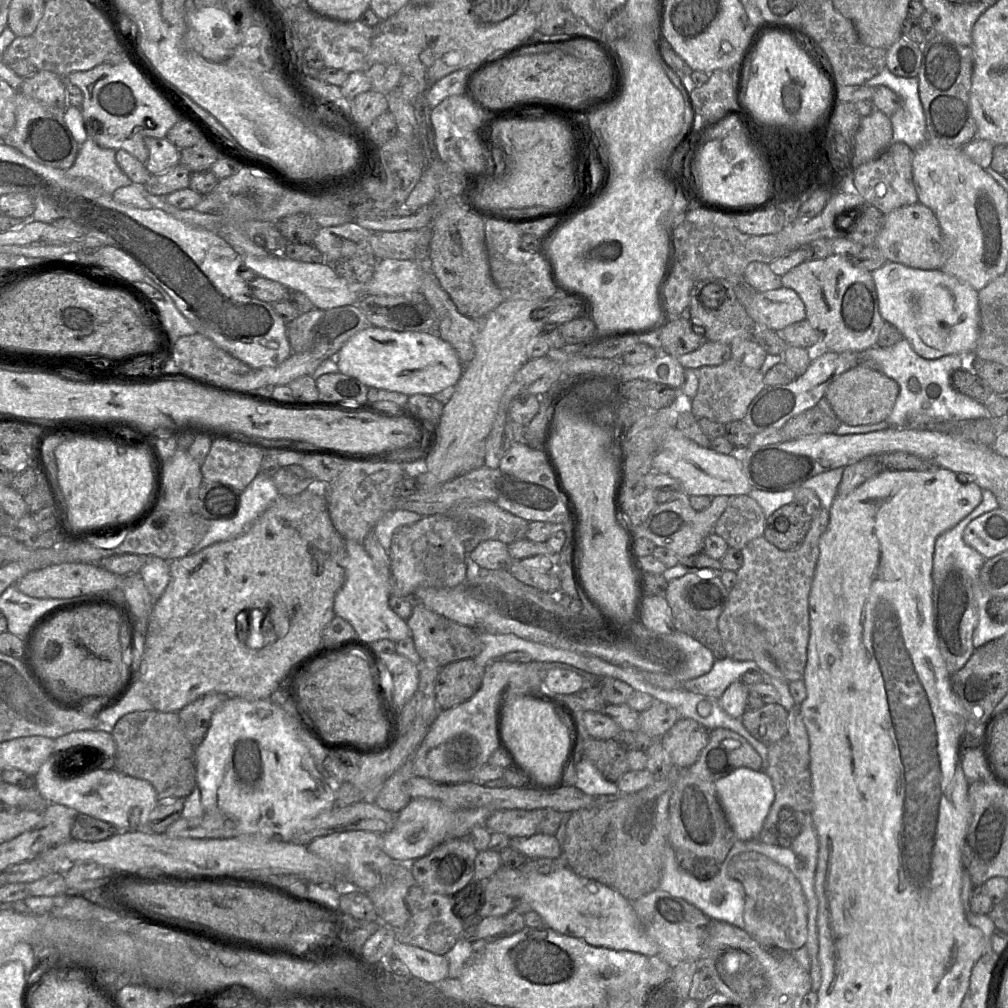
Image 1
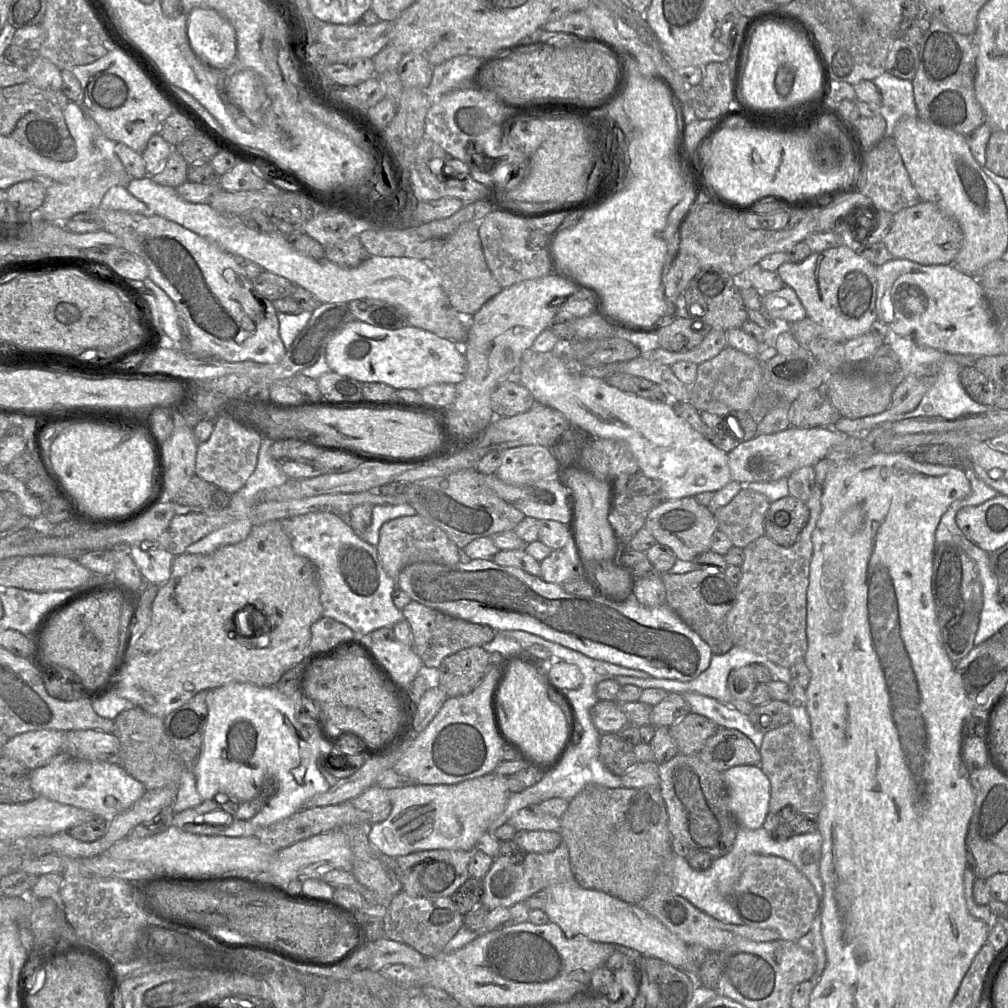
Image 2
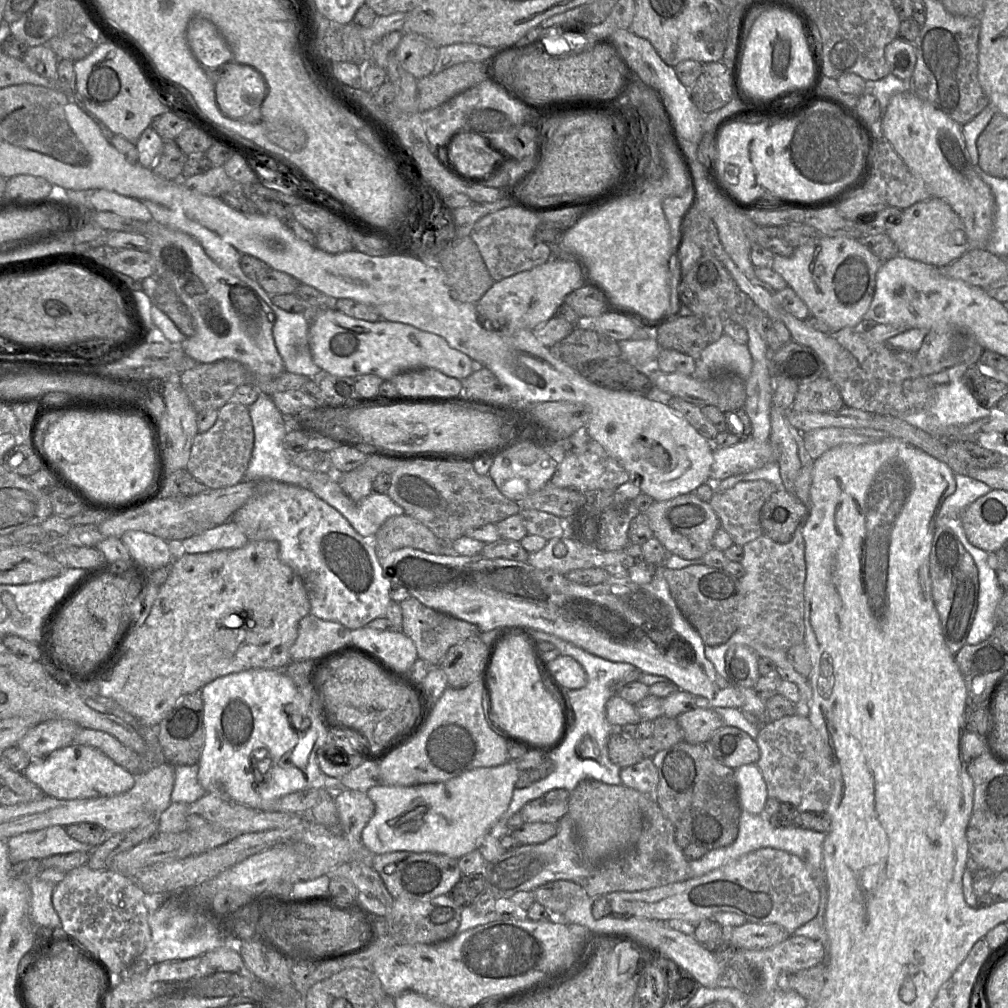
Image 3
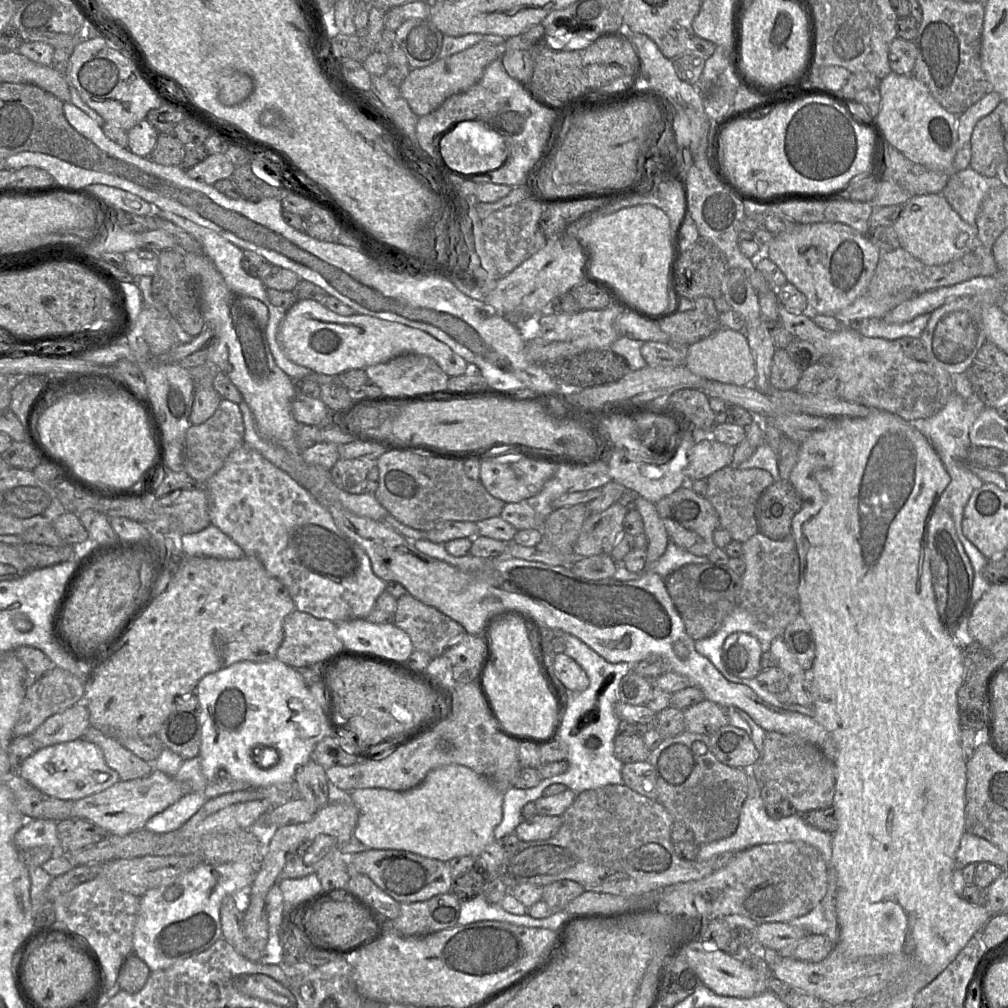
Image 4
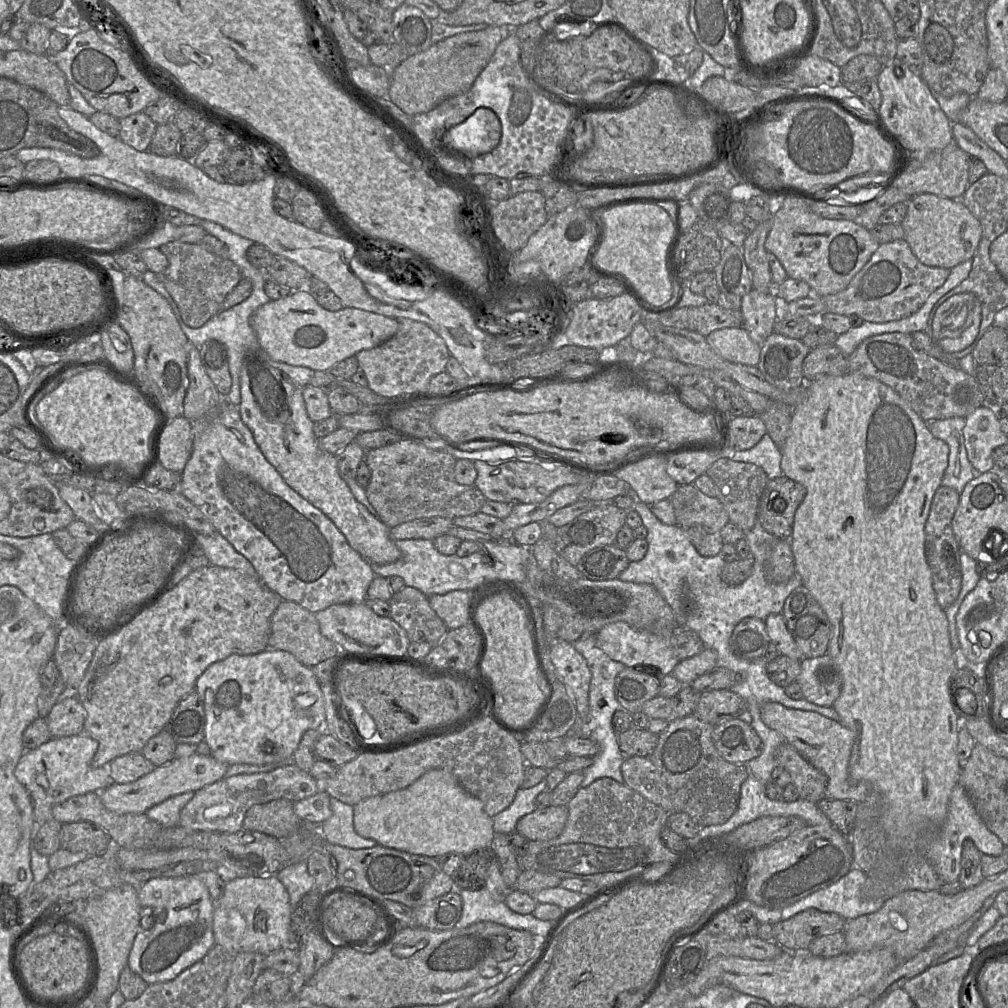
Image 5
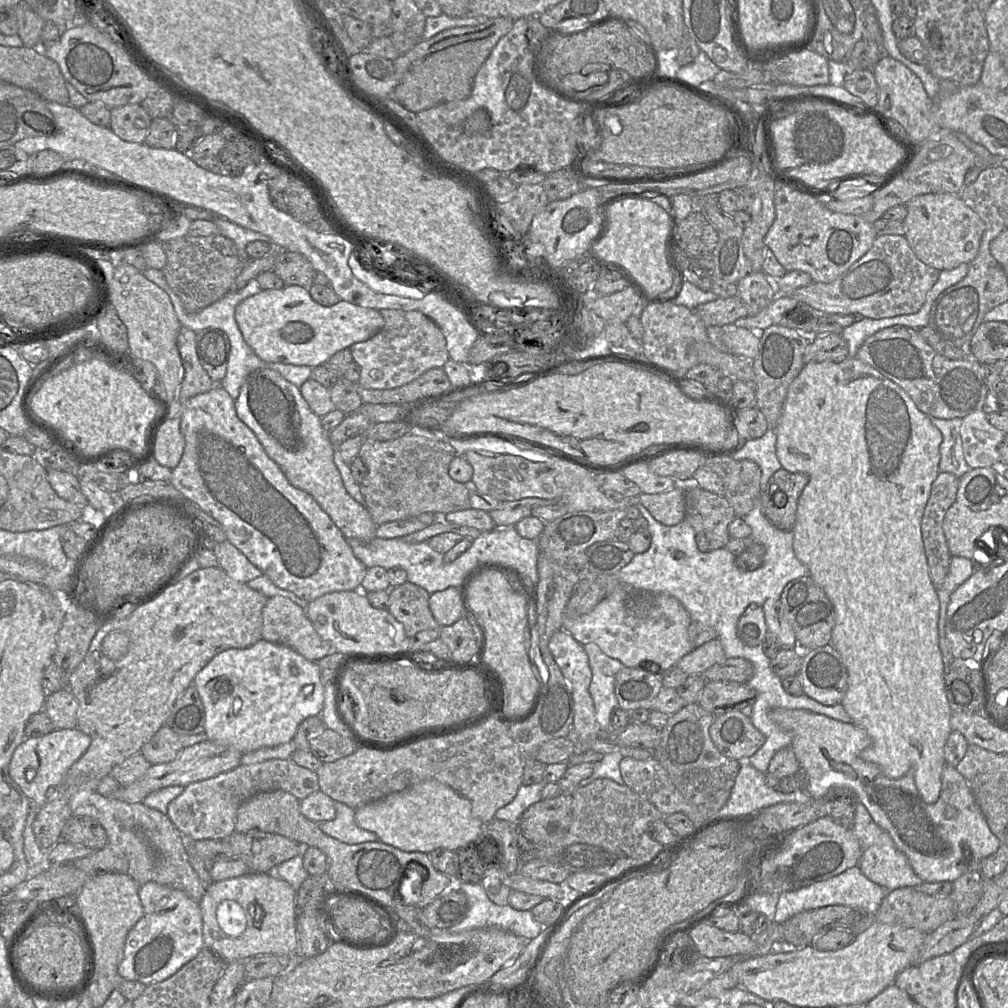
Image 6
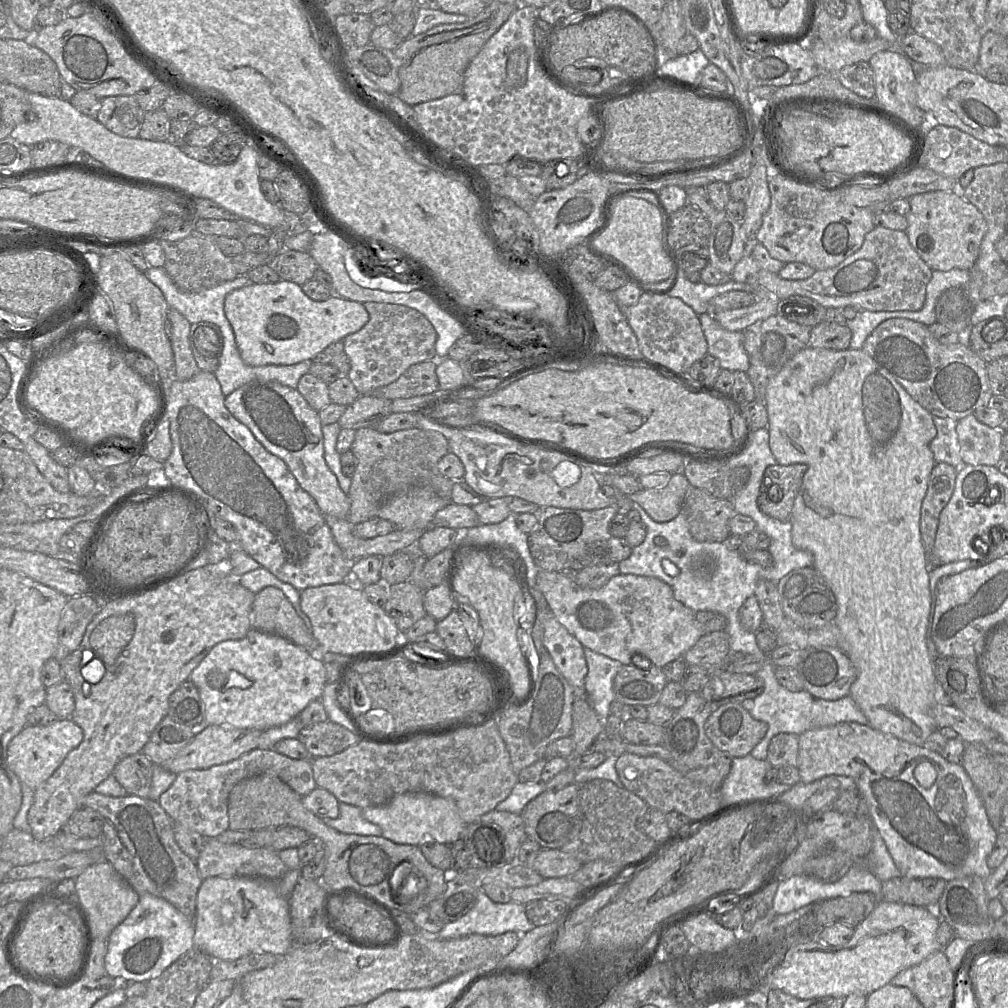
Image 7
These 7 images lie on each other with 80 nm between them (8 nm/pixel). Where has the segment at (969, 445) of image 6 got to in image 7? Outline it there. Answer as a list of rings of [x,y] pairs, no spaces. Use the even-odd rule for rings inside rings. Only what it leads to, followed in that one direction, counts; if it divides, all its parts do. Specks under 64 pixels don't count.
[[[973,414],[957,421],[956,432],[965,464],[996,466],[1002,458],[1003,431],[981,423]]]

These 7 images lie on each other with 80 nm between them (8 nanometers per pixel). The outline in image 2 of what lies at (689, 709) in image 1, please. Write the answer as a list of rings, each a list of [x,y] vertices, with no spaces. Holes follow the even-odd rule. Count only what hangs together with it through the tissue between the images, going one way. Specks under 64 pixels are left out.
[[[692,692],[680,694],[689,703],[691,713],[712,720],[719,728],[739,730],[754,743],[757,749],[760,749],[764,734],[753,725],[747,715],[712,697]]]

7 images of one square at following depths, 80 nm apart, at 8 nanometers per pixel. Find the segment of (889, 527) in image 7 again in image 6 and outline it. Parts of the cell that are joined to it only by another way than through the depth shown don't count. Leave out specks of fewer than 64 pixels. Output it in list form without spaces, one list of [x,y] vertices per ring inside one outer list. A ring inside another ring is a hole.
[[[848,357],[839,363],[804,364],[788,388],[782,414],[774,431],[777,436],[776,454],[782,468],[791,473],[804,473],[809,479],[797,504],[796,521],[792,530],[793,549],[814,582],[827,594],[835,610],[835,624],[830,643],[840,653],[848,672],[848,688],[841,704],[851,717],[852,723],[865,730],[871,739],[871,745],[865,748],[860,756],[863,760],[878,765],[888,778],[897,779],[906,774],[913,774],[922,799],[926,803],[934,803],[940,796],[942,771],[947,764],[944,748],[952,732],[950,724],[952,710],[945,692],[946,661],[939,646],[940,601],[937,587],[930,577],[921,535],[921,520],[932,484],[939,474],[939,447],[942,434],[932,424],[930,417],[917,408],[901,387],[856,357]]]

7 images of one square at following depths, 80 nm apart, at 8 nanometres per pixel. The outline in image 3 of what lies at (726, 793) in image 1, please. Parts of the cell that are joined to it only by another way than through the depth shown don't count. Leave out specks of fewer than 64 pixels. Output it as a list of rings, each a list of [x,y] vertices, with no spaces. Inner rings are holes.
[[[756,764],[743,765],[734,769],[734,780],[742,810],[759,814],[768,798],[767,786]]]

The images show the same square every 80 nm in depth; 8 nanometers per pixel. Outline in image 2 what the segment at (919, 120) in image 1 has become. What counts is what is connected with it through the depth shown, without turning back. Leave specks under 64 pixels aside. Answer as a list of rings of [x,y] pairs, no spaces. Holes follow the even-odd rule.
[[[884,72],[872,81],[882,97],[879,112],[886,121],[886,136],[891,137],[897,123],[907,117],[918,117],[911,80]]]

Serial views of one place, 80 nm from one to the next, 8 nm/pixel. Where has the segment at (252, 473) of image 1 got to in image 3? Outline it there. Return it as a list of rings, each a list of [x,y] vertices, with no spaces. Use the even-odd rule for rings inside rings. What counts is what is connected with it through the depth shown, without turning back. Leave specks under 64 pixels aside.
[[[230,401],[218,410],[215,424],[206,432],[198,433],[192,443],[186,470],[207,489],[219,489],[236,485],[245,479],[254,446],[254,431],[248,407]]]

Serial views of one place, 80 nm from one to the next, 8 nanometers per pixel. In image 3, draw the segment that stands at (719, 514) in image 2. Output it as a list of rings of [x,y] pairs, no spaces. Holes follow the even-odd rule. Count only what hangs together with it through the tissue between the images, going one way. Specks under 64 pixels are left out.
[[[766,480],[741,481],[724,491],[716,489],[709,503],[720,520],[721,528],[731,536],[734,544],[743,547],[763,534],[760,511],[775,491],[775,486]]]

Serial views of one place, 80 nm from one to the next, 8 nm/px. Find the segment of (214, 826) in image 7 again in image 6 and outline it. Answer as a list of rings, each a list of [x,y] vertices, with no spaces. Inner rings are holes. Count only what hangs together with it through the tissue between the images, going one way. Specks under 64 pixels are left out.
[[[291,759],[240,764],[228,772],[184,787],[183,792],[169,804],[167,815],[181,834],[191,840],[223,838],[235,831],[237,811],[242,803],[260,793],[276,790],[289,792],[301,801],[320,790],[318,775]]]

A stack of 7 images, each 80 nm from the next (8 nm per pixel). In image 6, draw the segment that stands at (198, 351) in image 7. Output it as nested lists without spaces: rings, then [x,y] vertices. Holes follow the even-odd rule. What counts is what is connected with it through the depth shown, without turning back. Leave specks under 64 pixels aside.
[[[207,328],[195,332],[196,351],[200,364],[214,384],[220,384],[226,375],[230,345],[220,330]]]

